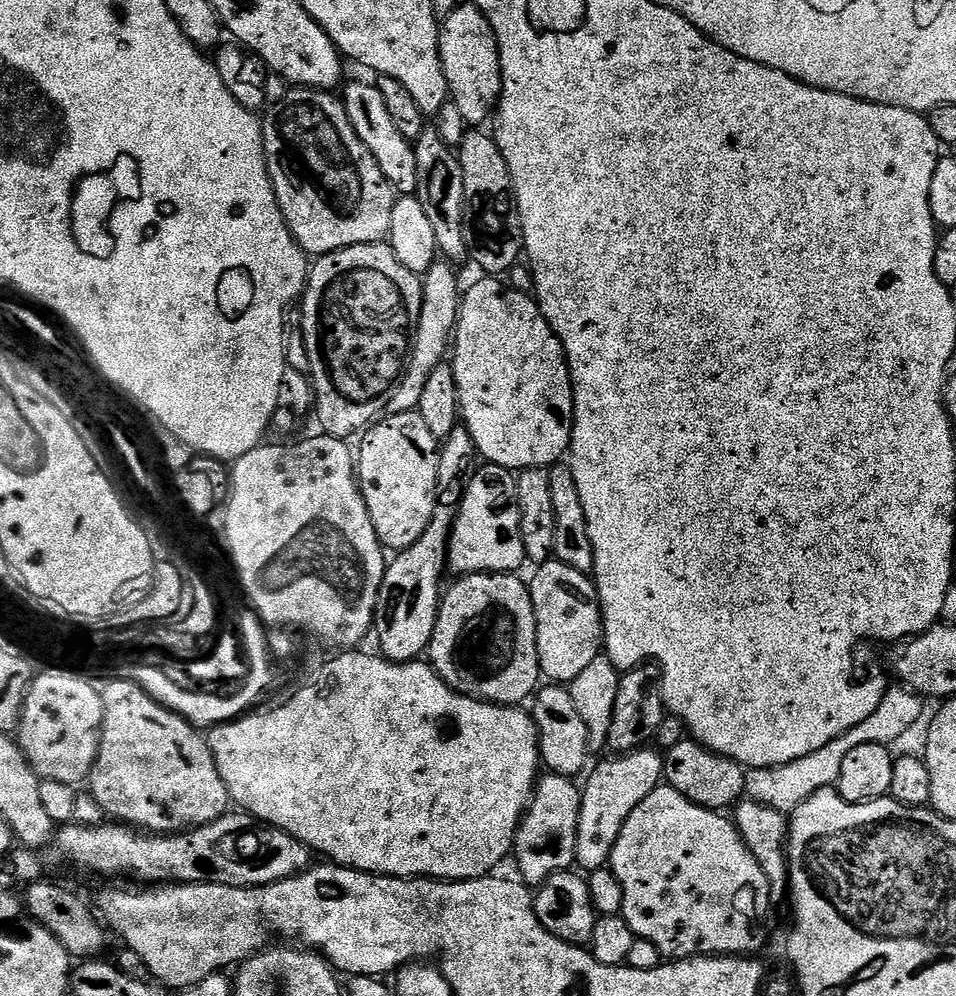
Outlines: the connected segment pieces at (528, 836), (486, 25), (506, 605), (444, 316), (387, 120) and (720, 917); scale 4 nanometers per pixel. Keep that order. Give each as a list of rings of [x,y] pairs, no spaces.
[[[544,774],[539,777],[532,802],[520,822],[520,829],[516,831],[514,845],[514,860],[516,856],[520,863],[519,875],[525,885],[542,885],[554,874],[569,871],[576,864],[582,795],[576,783],[575,779],[557,774]]]
[[[461,3],[455,10],[442,21],[440,30],[440,61],[442,70],[446,74],[448,94],[451,107],[456,107],[456,112],[465,120],[468,126],[480,126],[484,119],[495,113],[500,102],[502,90],[502,74],[500,73],[500,51],[494,30],[490,22],[475,6],[475,3]]]
[[[473,572],[459,577],[460,580],[452,589],[443,593],[440,602],[440,613],[434,626],[432,640],[428,644],[426,653],[436,673],[444,679],[455,692],[461,692],[464,696],[474,696],[477,700],[487,700],[490,704],[506,704],[509,706],[520,706],[524,699],[531,697],[541,687],[542,673],[540,671],[540,659],[538,658],[538,634],[536,633],[536,619],[534,618],[534,606],[532,605],[532,593],[529,585],[519,580],[516,574],[505,574],[502,572]]]
[[[437,262],[423,273],[422,310],[418,314],[416,332],[412,335],[412,354],[408,358],[408,365],[404,367],[404,374],[393,390],[388,403],[387,411],[391,414],[415,412],[419,409],[422,390],[426,390],[426,382],[430,382],[430,374],[441,367],[449,355],[450,341],[456,330],[456,318],[460,314],[462,299],[460,280],[451,267],[455,268],[448,262]]]
[[[375,83],[369,84],[348,84],[342,88],[342,99],[344,109],[366,150],[374,154],[374,162],[386,174],[389,182],[395,186],[400,196],[416,196],[418,188],[418,165],[415,162],[415,150],[413,141],[402,138],[398,126],[394,126],[390,113],[386,111],[386,101],[382,94],[376,89]]]
[[[667,786],[654,789],[626,818],[612,851],[610,870],[622,882],[623,917],[634,934],[654,942],[669,961],[694,956],[742,956],[756,954],[768,932],[768,911],[774,897],[762,866],[750,854],[735,823],[727,815],[703,808]]]

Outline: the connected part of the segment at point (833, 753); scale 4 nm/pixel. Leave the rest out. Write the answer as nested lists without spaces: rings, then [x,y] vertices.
[[[892,686],[885,692],[878,710],[870,714],[854,726],[854,730],[846,730],[834,742],[826,742],[822,750],[814,750],[814,754],[806,754],[806,758],[798,758],[794,762],[786,762],[782,766],[773,768],[754,768],[746,775],[744,787],[747,799],[758,800],[766,806],[774,806],[774,810],[791,814],[795,812],[806,798],[818,794],[818,790],[831,788],[839,781],[840,767],[846,762],[846,754],[863,744],[887,744],[895,745],[895,740],[900,740],[920,720],[924,712],[925,701],[917,693],[904,686]]]

